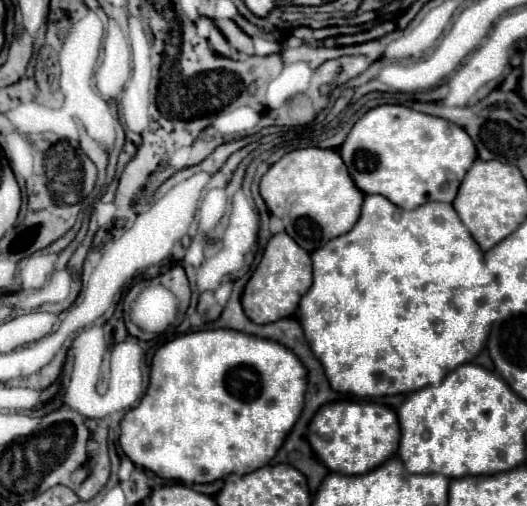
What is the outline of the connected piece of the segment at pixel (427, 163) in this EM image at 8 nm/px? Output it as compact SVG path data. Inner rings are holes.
M386 104L386 106L376 106L368 110L352 126L350 134L346 136L338 152L360 192L380 194L404 210L414 210L428 202L452 202L456 198L458 186L466 170L476 160L476 148L472 140L458 124L452 124L422 112L414 112L400 104Z

